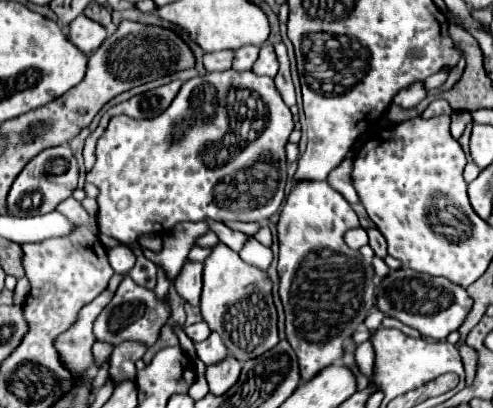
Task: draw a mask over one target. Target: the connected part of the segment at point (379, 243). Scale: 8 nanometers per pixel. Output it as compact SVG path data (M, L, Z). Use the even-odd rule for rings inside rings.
M367 229L369 233L369 245L371 249L375 251L375 255L379 259L385 259L387 257L387 243L385 243L385 237L379 233L379 229Z

